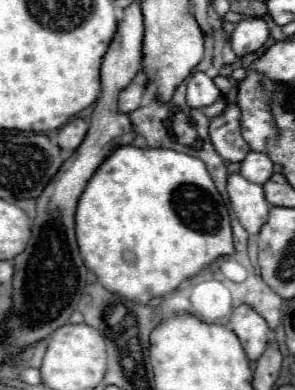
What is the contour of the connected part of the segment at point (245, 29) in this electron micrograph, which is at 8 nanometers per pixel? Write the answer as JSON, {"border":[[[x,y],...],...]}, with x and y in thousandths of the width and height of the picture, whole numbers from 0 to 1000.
{"border":[[[885,46],[817,51],[783,87],[783,123],[803,144],[871,133],[912,97],[912,72]]]}

